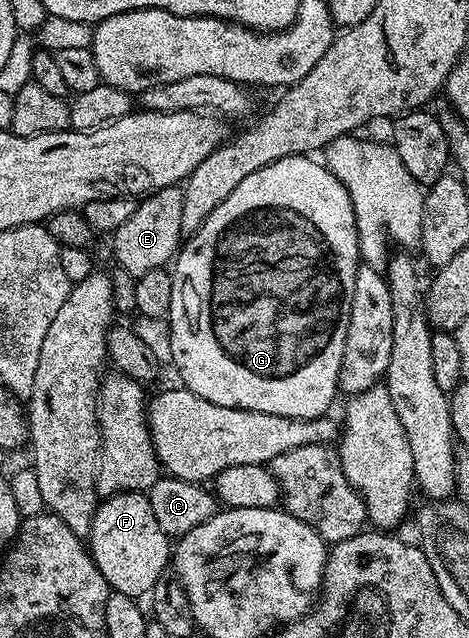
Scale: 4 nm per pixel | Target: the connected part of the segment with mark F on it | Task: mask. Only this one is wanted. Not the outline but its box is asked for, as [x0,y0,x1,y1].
[88,493,172,599]

